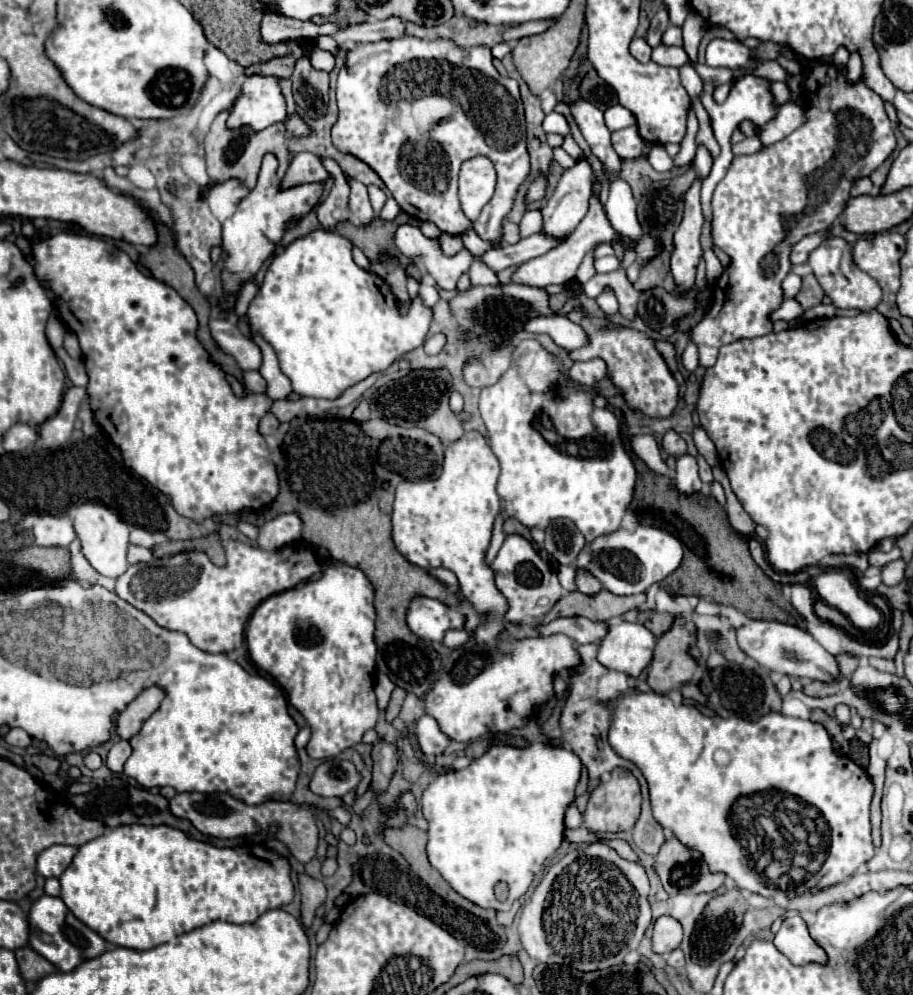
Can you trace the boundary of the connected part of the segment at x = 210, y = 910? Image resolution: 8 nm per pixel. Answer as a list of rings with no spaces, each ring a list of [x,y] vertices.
[[[121,825],[107,829],[99,839],[79,847],[71,865],[59,877],[59,883],[63,903],[79,921],[97,931],[105,941],[135,951],[147,951],[219,919],[229,923],[255,923],[263,913],[291,903],[295,895],[287,857],[259,845],[219,849],[189,839],[183,831],[167,825]]]

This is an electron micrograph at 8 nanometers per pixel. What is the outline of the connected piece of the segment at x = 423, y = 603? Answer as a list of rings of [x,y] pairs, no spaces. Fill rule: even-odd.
[[[417,597],[409,605],[407,625],[425,641],[441,641],[447,629],[461,629],[463,615],[455,607],[447,607],[437,599]]]

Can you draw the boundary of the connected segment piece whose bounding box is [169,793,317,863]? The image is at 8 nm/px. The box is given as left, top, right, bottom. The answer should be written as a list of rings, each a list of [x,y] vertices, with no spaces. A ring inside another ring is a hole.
[[[177,793],[171,801],[169,801],[169,809],[175,817],[181,819],[189,819],[193,823],[193,827],[205,835],[211,837],[223,837],[223,839],[231,839],[231,837],[243,837],[243,835],[253,835],[259,831],[267,831],[269,825],[279,825],[279,841],[283,841],[291,853],[295,855],[297,861],[307,863],[317,849],[317,825],[315,825],[315,815],[311,809],[307,807],[297,807],[291,803],[283,803],[283,801],[267,801],[261,805],[245,805],[243,801],[233,799],[227,793],[215,793],[215,795],[207,795],[207,793]]]

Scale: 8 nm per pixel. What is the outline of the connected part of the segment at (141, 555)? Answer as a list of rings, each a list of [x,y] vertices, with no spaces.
[[[129,545],[129,555],[127,555],[127,561],[131,565],[135,563],[151,563],[153,561],[153,553],[145,547],[139,547],[139,545]]]

